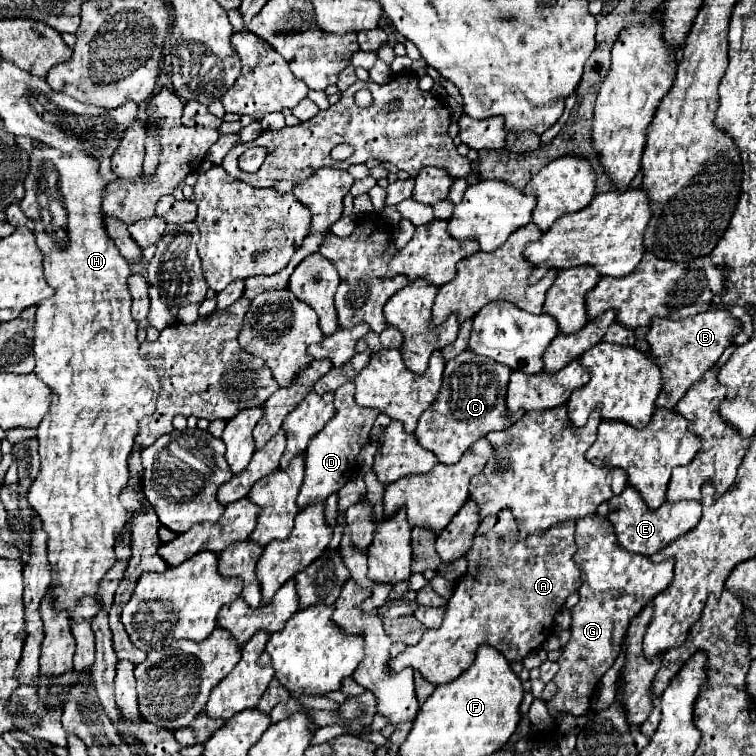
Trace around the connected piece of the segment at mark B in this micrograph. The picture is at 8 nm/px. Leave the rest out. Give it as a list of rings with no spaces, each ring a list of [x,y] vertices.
[[[705,311],[697,317],[687,317],[683,321],[671,321],[671,319],[653,321],[647,333],[647,341],[651,347],[651,355],[655,355],[665,379],[665,385],[657,397],[657,407],[673,409],[677,401],[685,395],[685,391],[691,385],[699,383],[705,371],[717,363],[717,359],[729,345],[733,345],[733,337],[739,331],[741,323],[725,311]]]

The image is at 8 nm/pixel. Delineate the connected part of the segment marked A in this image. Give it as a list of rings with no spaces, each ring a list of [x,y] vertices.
[[[503,509],[493,517],[485,517],[473,535],[471,549],[465,553],[469,567],[467,573],[457,581],[455,591],[445,607],[443,625],[439,629],[427,629],[425,637],[417,645],[407,647],[401,655],[393,657],[389,663],[391,669],[401,671],[405,667],[413,667],[419,669],[421,675],[433,685],[441,685],[459,677],[473,663],[475,651],[483,643],[499,649],[509,661],[523,659],[529,651],[543,645],[551,633],[557,611],[565,605],[565,599],[581,587],[581,571],[573,561],[575,551],[575,521],[571,519],[553,525],[539,535],[529,535],[523,539],[519,537],[517,519],[509,509]]]

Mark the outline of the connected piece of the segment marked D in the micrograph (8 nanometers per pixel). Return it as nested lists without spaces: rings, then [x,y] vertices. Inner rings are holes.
[[[347,381],[345,385],[341,385],[335,391],[335,409],[337,413],[331,417],[329,425],[325,425],[325,429],[321,429],[307,445],[305,451],[305,479],[297,497],[297,505],[305,507],[309,503],[315,501],[325,501],[331,493],[339,491],[341,485],[345,485],[345,481],[349,481],[349,477],[353,477],[359,469],[357,463],[357,455],[361,453],[363,445],[369,441],[369,433],[371,427],[379,415],[377,409],[369,409],[369,407],[359,407],[355,403],[355,383]]]

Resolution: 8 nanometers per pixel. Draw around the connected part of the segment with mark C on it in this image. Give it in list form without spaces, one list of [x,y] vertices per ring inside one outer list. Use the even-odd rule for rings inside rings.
[[[465,349],[457,357],[449,359],[445,363],[443,385],[439,389],[437,399],[419,417],[419,423],[415,429],[415,437],[419,445],[433,451],[439,463],[453,465],[477,439],[485,437],[491,431],[503,431],[509,425],[517,423],[525,415],[525,411],[521,409],[521,411],[509,413],[505,405],[511,373],[513,371],[507,365],[501,365],[489,357],[471,353],[471,349]]]

